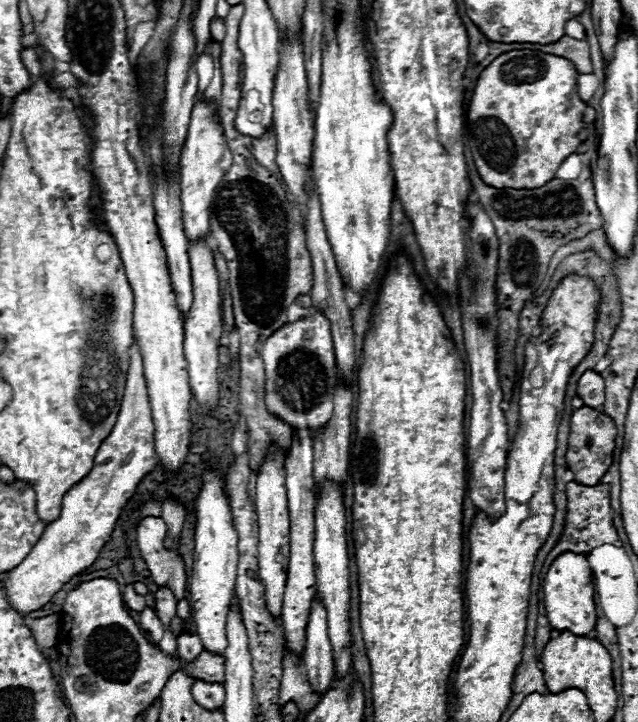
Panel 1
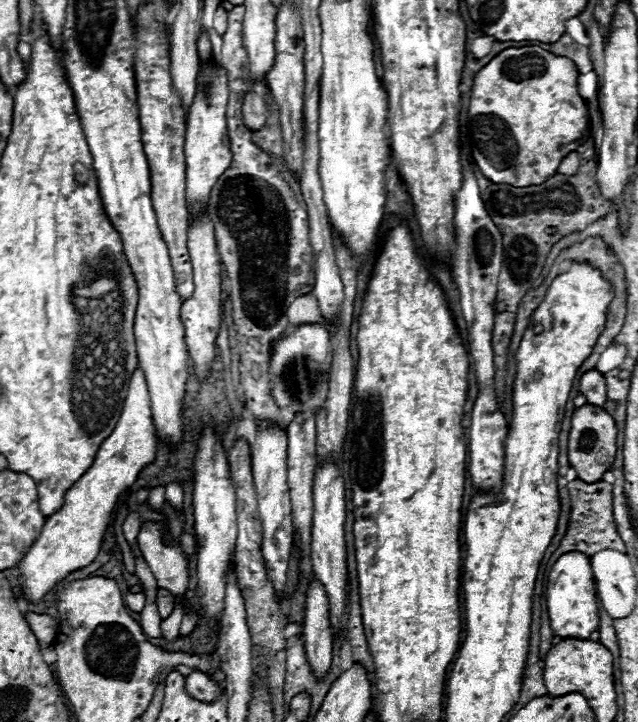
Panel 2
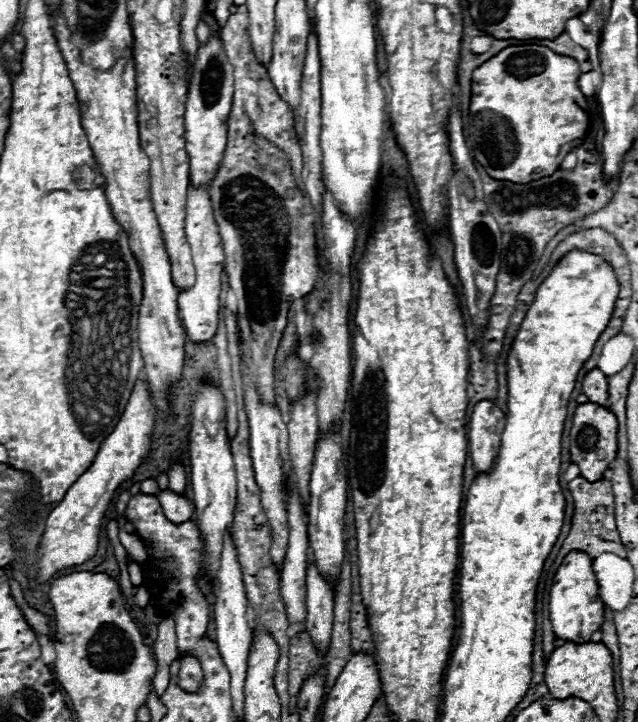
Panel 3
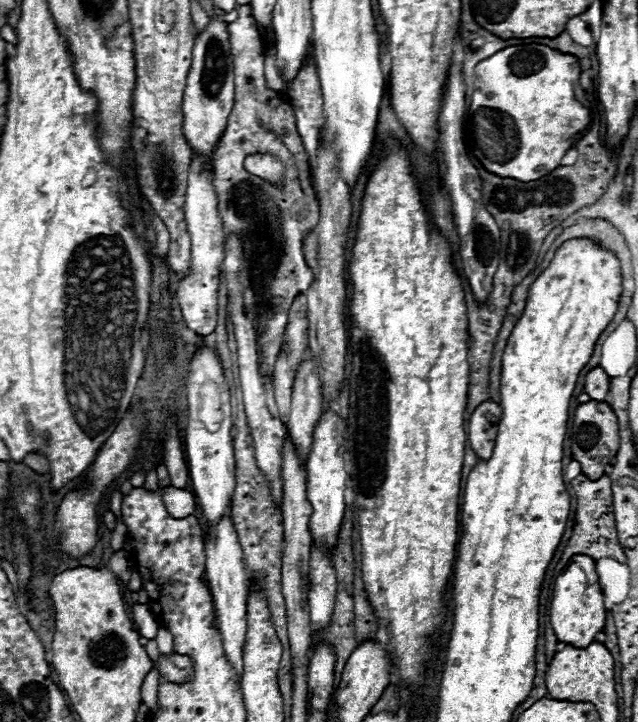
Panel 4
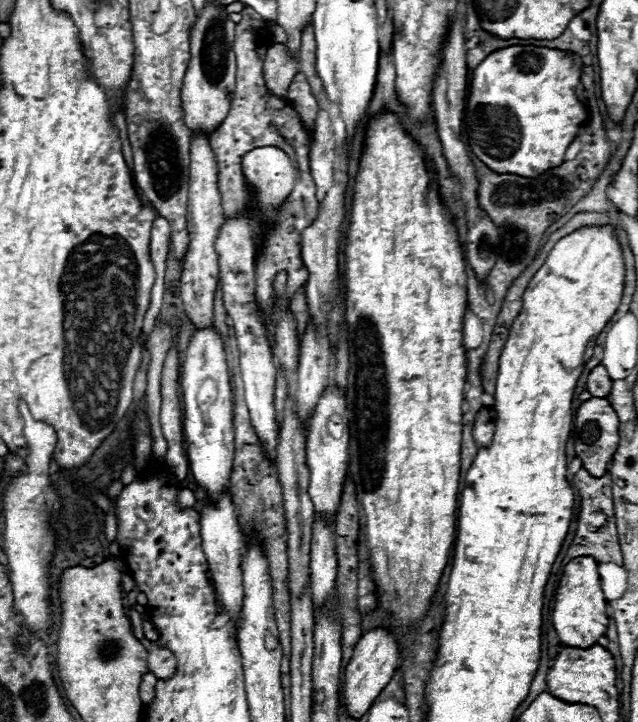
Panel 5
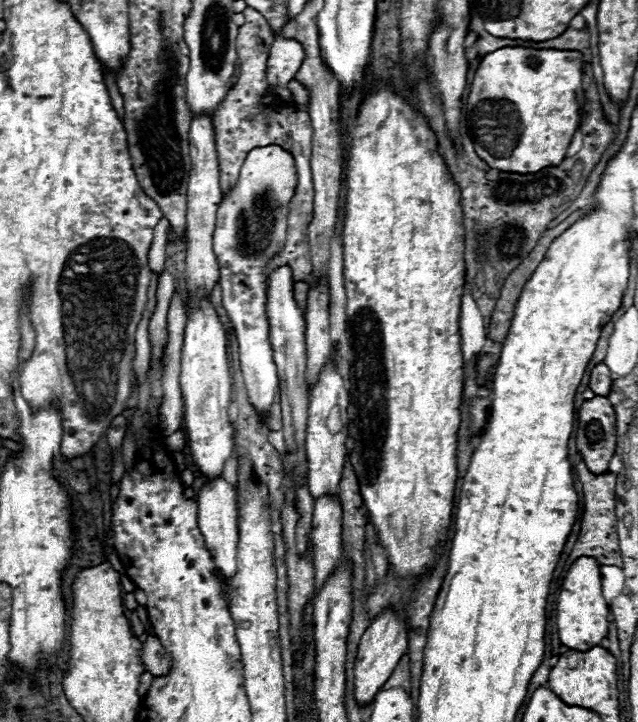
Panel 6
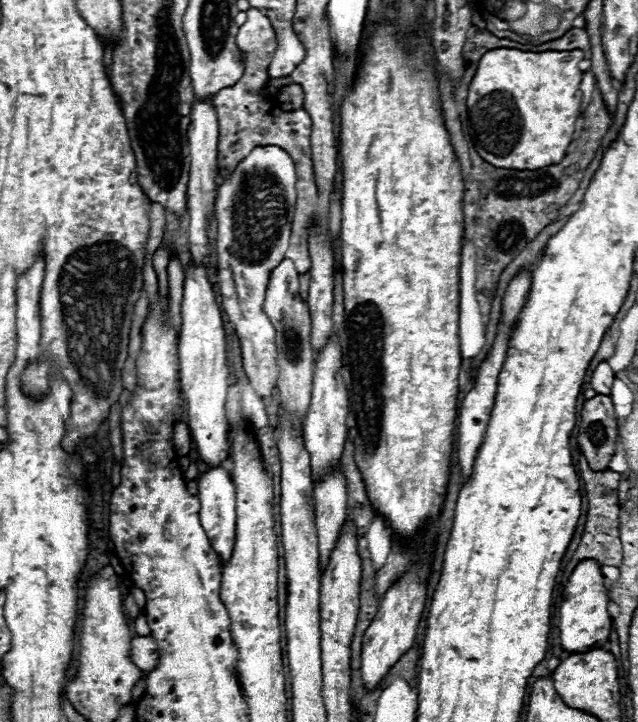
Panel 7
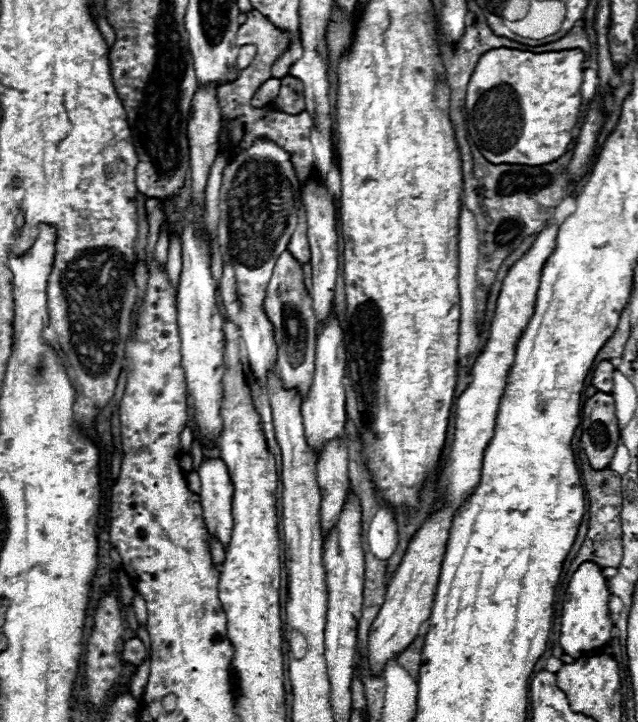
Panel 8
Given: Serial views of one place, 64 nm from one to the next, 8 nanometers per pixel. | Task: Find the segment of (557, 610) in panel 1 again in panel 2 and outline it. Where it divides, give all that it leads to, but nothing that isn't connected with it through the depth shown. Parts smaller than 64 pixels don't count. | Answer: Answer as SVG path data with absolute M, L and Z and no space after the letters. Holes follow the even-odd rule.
M568 552L562 554L550 574L548 574L548 588L546 588L546 602L548 602L548 616L554 634L562 638L590 638L594 630L598 630L598 598L596 598L596 586L594 576L590 568L590 558L582 552Z

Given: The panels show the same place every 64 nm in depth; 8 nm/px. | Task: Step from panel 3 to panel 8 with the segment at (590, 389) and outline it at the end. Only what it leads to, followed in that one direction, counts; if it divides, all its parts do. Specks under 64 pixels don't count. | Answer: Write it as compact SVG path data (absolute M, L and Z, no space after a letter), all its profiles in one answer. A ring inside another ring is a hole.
M608 360L600 362L592 374L592 386L596 390L610 394L612 392L612 374L614 374L614 366Z

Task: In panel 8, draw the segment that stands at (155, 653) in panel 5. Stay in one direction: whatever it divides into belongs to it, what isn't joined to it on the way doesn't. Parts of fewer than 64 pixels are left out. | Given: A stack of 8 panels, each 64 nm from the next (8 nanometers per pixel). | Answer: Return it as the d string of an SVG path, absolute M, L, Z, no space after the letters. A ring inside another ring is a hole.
M132 638L132 640L128 640L126 644L124 644L124 660L126 662L132 662L132 664L136 664L136 666L140 666L150 654L148 654L148 648L146 648L146 644L140 640L140 638Z

